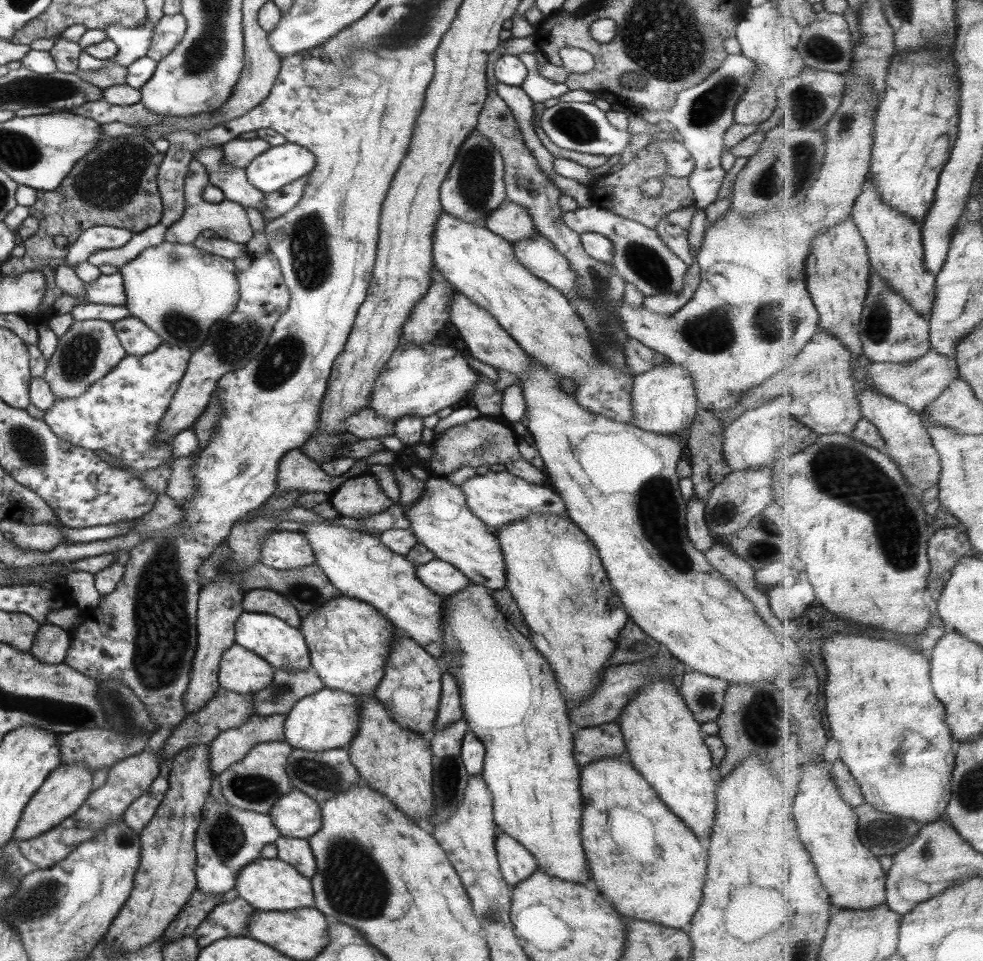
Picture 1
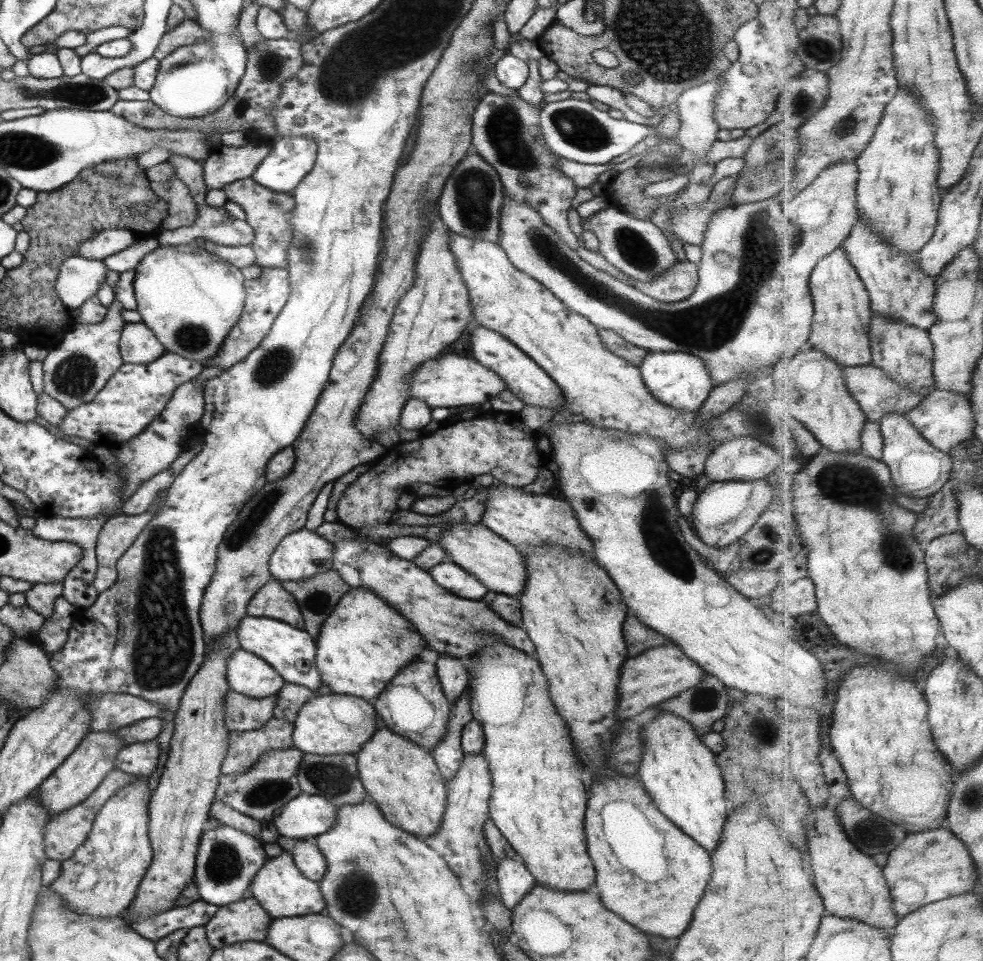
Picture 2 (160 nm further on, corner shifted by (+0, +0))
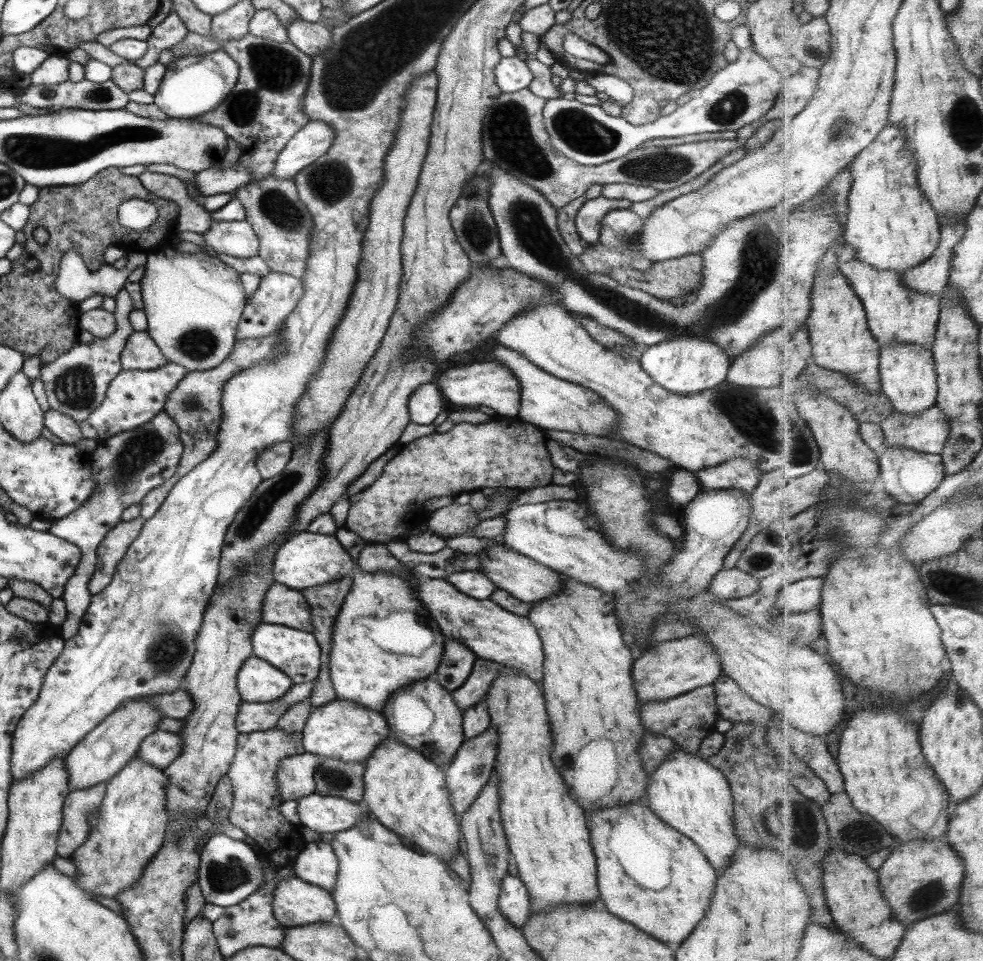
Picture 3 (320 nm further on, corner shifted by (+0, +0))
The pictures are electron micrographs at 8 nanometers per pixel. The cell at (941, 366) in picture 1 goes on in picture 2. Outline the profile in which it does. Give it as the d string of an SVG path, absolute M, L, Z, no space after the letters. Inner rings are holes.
M866 364L865 366L847 366L844 367L847 388L850 389L851 394L858 399L861 404L863 412L869 421L880 422L880 420L890 412L906 413L914 409L924 398L924 394L917 394L901 386L895 382L882 368L877 368L873 364Z

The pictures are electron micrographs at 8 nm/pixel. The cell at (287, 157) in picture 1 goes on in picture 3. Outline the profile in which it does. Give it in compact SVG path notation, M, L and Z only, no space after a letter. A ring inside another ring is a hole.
M308 120L277 155L272 175L292 180L295 173L313 164L319 156L324 156L333 139L331 125L320 120Z

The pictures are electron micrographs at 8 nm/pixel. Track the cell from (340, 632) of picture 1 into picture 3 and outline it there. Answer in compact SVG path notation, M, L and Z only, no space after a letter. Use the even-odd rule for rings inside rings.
M402 565L401 573L403 576L397 576L395 572L363 572L359 568L355 567L351 573L352 583L347 591L347 594L344 596L344 601L342 602L341 608L339 609L339 614L337 614L332 632L331 632L331 647L330 655L328 656L328 671L330 676L330 681L336 694L337 698L341 700L349 700L352 703L359 704L369 710L374 710L381 712L381 710L386 705L386 701L390 700L391 697L407 686L412 684L416 680L421 680L422 678L431 678L433 674L437 672L440 660L444 648L443 644L445 642L444 638L439 634L439 629L437 628L435 622L431 622L431 618L425 616L427 610L420 603L419 599L416 599L416 592L412 587L411 577L415 576L411 568L407 568L405 565Z

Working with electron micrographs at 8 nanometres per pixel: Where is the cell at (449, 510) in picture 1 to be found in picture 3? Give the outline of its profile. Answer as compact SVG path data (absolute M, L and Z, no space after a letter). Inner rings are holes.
M502 542L493 543L491 547L476 552L479 557L479 572L491 581L497 589L503 589L521 602L533 605L548 596L554 596L562 588L561 578L557 572L543 564L505 547Z

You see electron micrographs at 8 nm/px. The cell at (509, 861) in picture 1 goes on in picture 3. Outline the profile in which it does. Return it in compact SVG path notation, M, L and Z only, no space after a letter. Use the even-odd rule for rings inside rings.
M505 875L501 881L497 908L500 915L506 918L515 928L521 930L530 916L530 902L524 884L518 876Z

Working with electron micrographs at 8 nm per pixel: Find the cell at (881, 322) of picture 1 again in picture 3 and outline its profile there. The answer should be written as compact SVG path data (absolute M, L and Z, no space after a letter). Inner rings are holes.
M898 342L883 346L880 356L881 391L892 402L894 412L901 414L919 414L933 407L938 399L938 369L931 348Z

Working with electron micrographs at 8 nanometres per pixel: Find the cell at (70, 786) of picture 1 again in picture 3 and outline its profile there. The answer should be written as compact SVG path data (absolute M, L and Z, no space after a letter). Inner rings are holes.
M148 696L126 701L96 724L69 752L64 760L67 783L71 789L84 789L109 781L133 759L141 741L156 731L162 714L148 701Z

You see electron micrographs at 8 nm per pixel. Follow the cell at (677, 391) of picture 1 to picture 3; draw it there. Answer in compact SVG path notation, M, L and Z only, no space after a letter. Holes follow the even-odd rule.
M691 333L673 335L669 340L641 349L641 368L661 387L675 394L690 395L710 389L726 380L732 358L718 344L703 335Z

